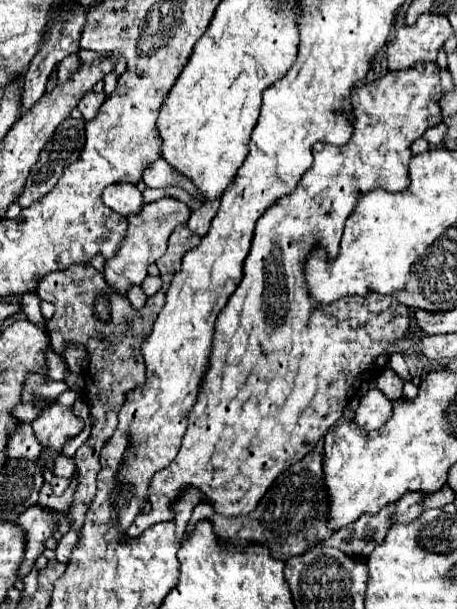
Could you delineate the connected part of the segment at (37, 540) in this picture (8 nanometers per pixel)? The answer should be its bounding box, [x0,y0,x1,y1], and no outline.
[17,506,57,580]

